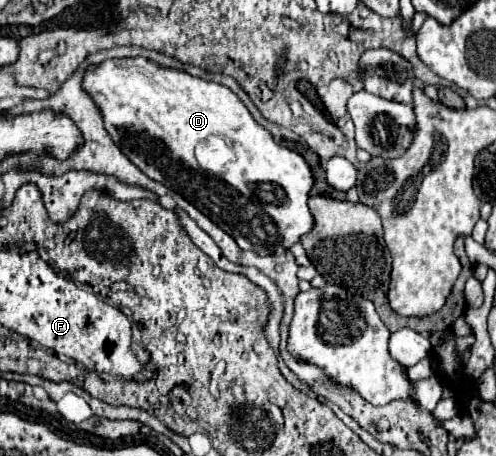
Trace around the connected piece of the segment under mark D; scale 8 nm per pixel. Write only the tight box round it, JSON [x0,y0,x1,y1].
[83,57,315,255]

